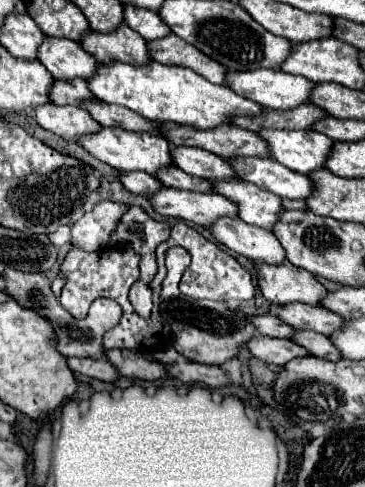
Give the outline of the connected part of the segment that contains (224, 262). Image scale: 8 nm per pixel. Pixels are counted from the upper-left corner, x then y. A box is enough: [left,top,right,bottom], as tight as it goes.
[157,222,255,300]

